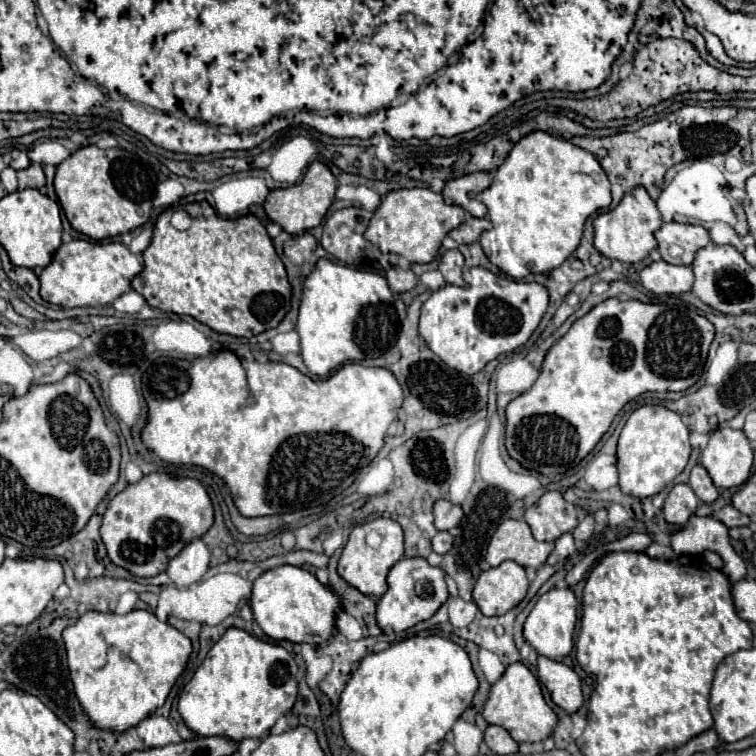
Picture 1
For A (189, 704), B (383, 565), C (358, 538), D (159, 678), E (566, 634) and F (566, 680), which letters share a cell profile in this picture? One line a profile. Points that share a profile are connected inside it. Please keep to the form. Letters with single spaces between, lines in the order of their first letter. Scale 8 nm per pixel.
A
B C
D
E
F

